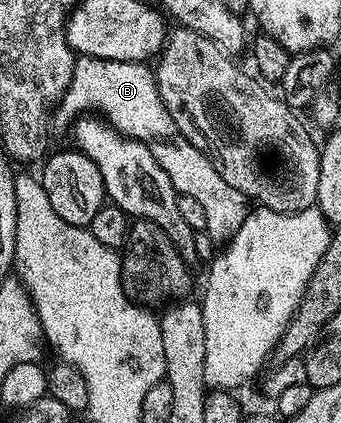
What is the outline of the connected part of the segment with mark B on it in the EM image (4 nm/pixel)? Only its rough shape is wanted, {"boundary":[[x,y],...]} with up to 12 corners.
{"boundary":[[79,56],[65,93],[146,144],[206,235],[230,241],[248,197],[175,128],[143,62]]}

